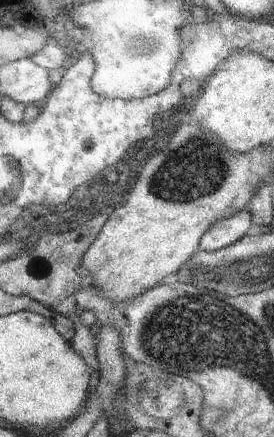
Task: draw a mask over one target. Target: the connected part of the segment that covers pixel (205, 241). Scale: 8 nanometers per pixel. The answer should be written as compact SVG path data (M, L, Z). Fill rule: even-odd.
M248 209L237 211L228 219L216 221L215 225L216 227L211 227L203 235L202 241L199 243L200 250L205 252L221 250L242 239L252 225L251 212Z

